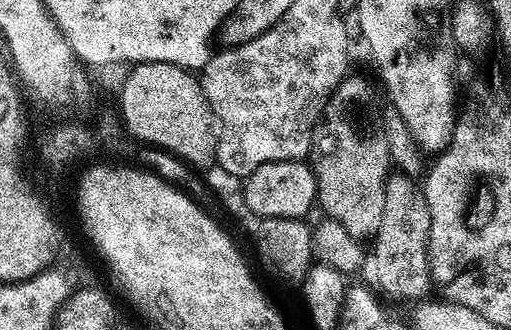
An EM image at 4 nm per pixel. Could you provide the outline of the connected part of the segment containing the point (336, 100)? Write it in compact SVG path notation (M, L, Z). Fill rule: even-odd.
M354 75L340 82L338 89L334 89L328 104L324 106L324 114L312 132L310 166L316 172L318 203L321 208L324 206L323 214L329 219L338 220L351 235L372 237L376 235L379 223L382 221L387 185L390 182L388 170L393 170L394 164L389 142L386 141L383 124L384 107L382 102L380 103L379 93L376 92L377 84L375 82L372 84L370 80L363 79L360 75Z

